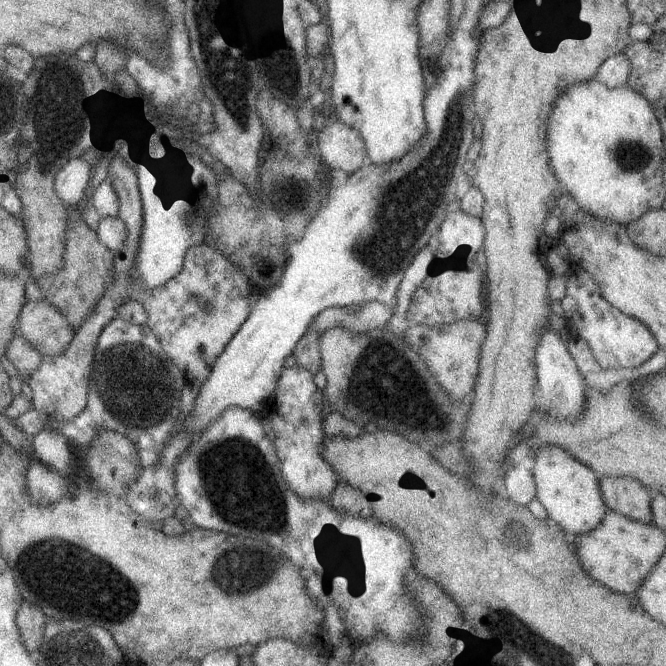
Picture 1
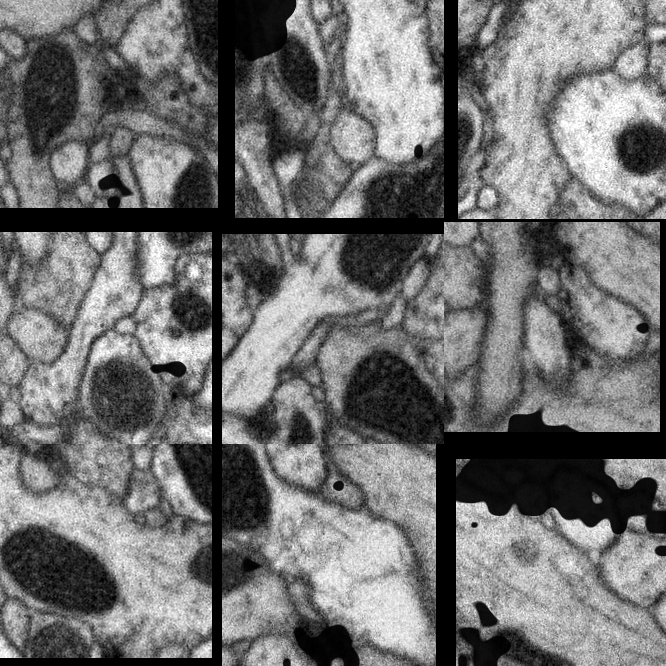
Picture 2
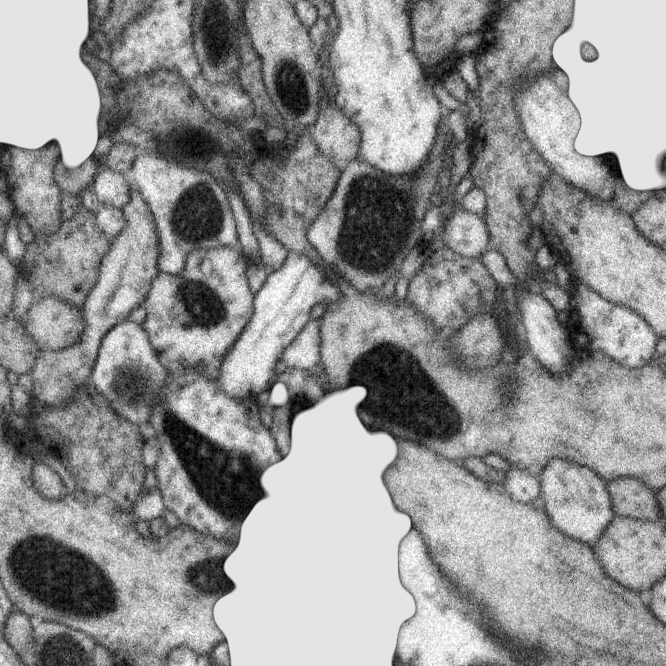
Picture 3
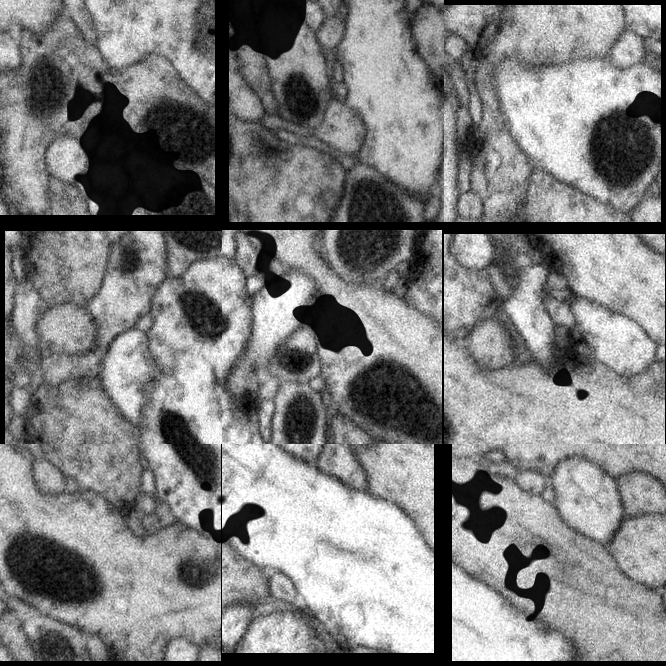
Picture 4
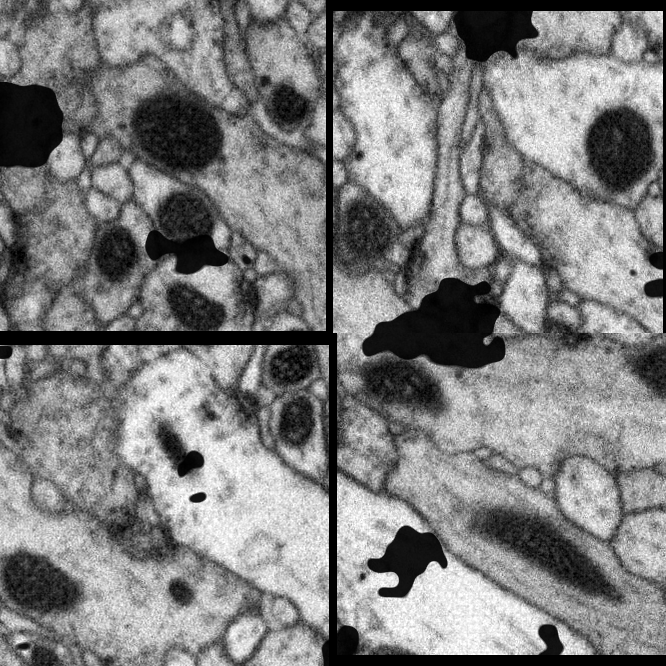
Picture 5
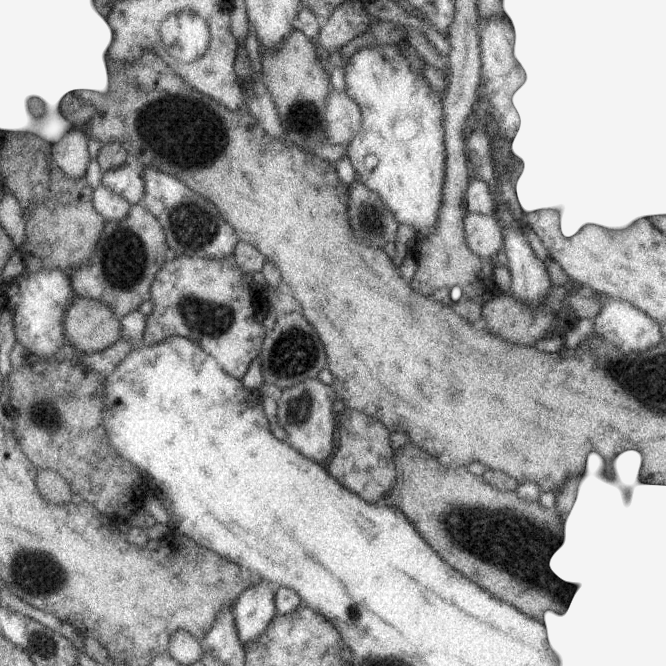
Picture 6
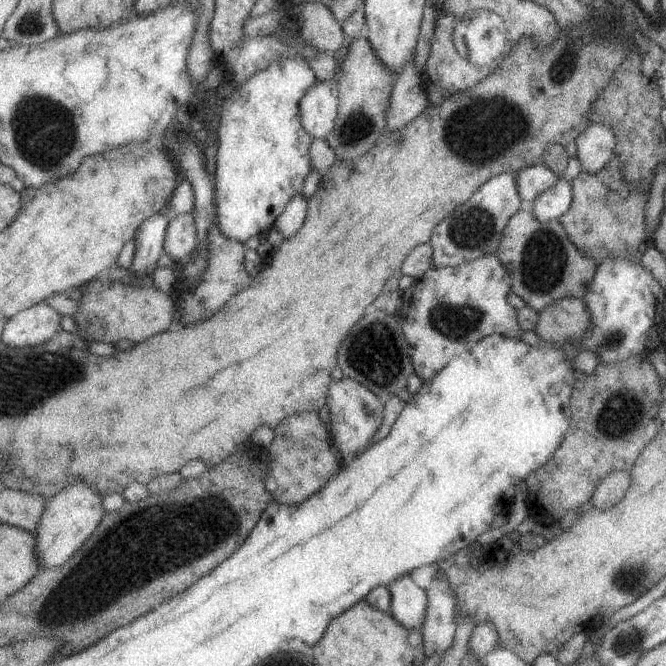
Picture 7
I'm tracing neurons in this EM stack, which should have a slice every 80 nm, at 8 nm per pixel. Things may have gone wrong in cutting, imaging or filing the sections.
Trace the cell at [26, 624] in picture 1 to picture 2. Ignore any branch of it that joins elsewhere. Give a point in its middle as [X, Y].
[16, 623]

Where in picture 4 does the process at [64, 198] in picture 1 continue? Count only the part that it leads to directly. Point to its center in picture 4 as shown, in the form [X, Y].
[66, 161]

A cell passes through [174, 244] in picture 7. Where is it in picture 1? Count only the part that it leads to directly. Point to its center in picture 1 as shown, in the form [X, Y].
[460, 236]

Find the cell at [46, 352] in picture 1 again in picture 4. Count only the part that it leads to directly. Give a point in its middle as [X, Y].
[62, 329]

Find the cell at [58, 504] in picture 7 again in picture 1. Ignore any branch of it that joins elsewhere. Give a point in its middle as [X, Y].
[569, 491]

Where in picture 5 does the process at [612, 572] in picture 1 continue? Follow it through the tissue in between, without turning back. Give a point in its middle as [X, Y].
[653, 544]

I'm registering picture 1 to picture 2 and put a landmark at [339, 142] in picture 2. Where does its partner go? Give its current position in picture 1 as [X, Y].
[327, 147]

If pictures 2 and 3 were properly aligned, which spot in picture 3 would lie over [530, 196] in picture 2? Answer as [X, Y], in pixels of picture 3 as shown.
[517, 199]

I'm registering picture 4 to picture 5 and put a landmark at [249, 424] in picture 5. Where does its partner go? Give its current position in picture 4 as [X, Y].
[252, 421]

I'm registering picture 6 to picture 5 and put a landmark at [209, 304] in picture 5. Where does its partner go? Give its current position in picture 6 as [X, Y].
[217, 306]

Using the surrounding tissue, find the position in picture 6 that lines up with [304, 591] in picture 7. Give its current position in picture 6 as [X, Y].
[361, 591]

